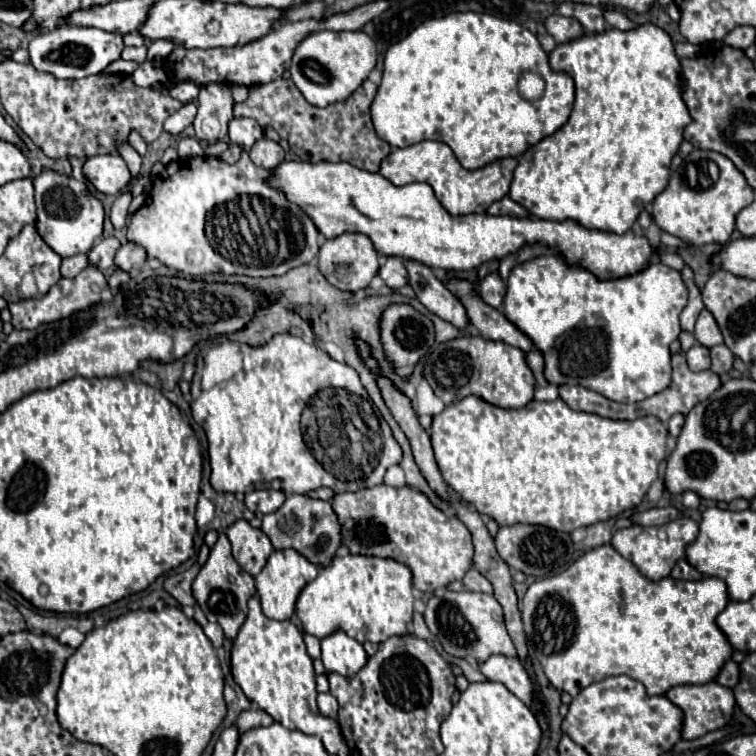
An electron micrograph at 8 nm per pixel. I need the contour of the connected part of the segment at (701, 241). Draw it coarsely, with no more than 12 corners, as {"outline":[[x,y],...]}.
{"outline":[[694,149],[654,199],[660,229],[726,244],[754,191],[716,151]]}

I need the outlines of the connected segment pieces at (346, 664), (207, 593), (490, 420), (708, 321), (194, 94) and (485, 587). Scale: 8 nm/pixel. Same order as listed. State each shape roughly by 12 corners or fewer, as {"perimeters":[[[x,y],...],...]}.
{"perimeters":[[[340,629],[322,639],[328,673],[354,677],[364,647]],[[220,533],[192,593],[208,621],[234,639],[246,619],[252,575]],[[562,399],[432,419],[444,481],[502,525],[638,507],[668,431]],[[708,309],[696,319],[694,337],[704,347],[722,343]],[[194,83],[174,85],[170,95],[182,103],[198,99]],[[474,567],[464,575],[464,591],[494,593],[492,583]]]}

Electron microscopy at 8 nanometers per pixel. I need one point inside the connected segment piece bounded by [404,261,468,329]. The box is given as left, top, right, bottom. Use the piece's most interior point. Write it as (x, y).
(432, 293)

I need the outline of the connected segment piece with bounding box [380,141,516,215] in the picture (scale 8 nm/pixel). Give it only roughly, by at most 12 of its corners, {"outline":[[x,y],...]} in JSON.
{"outline":[[442,141],[392,149],[380,173],[428,183],[452,215],[486,213],[516,159],[468,171]]}

